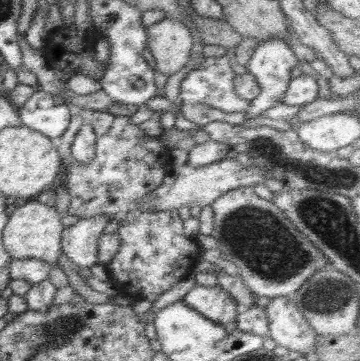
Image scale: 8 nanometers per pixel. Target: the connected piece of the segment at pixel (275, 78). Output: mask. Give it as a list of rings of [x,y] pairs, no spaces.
[[[281,37],[260,41],[247,63],[247,71],[258,80],[260,95],[248,104],[248,117],[264,113],[283,97],[291,81],[290,70],[298,64],[292,48]]]

